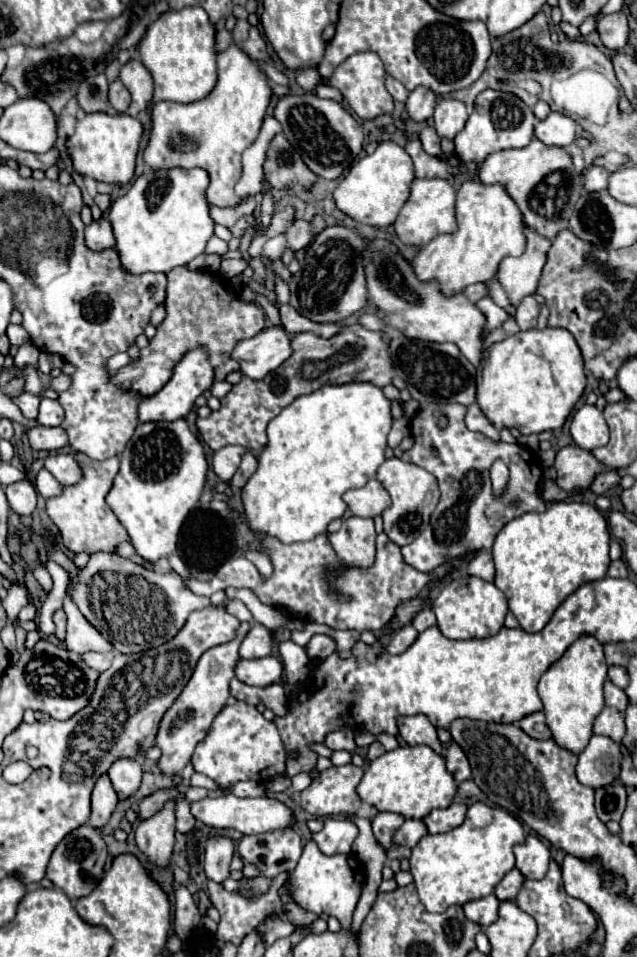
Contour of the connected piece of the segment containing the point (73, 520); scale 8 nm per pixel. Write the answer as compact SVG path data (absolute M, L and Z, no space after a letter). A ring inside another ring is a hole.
M79 458L83 478L75 486L65 486L59 496L47 498L47 516L55 522L61 532L63 546L73 552L115 552L115 546L127 540L127 532L121 522L115 518L113 510L107 506L105 496L113 486L113 478L119 472L119 458L107 458L103 462L95 462L89 458Z

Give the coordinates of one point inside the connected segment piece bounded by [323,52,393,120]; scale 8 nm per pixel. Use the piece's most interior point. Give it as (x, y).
(360, 78)

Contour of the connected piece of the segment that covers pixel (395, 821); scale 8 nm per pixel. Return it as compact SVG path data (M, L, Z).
M379 812L375 818L373 818L373 834L377 838L377 842L389 850L393 846L391 838L395 834L395 830L399 830L399 826L405 822L403 816L399 814L393 814L393 812Z

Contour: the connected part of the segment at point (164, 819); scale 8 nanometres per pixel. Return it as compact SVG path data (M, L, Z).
M171 802L165 804L161 812L143 820L135 828L135 840L137 840L137 848L145 854L145 858L151 864L159 868L167 868L171 864L173 844L175 844L173 804Z

